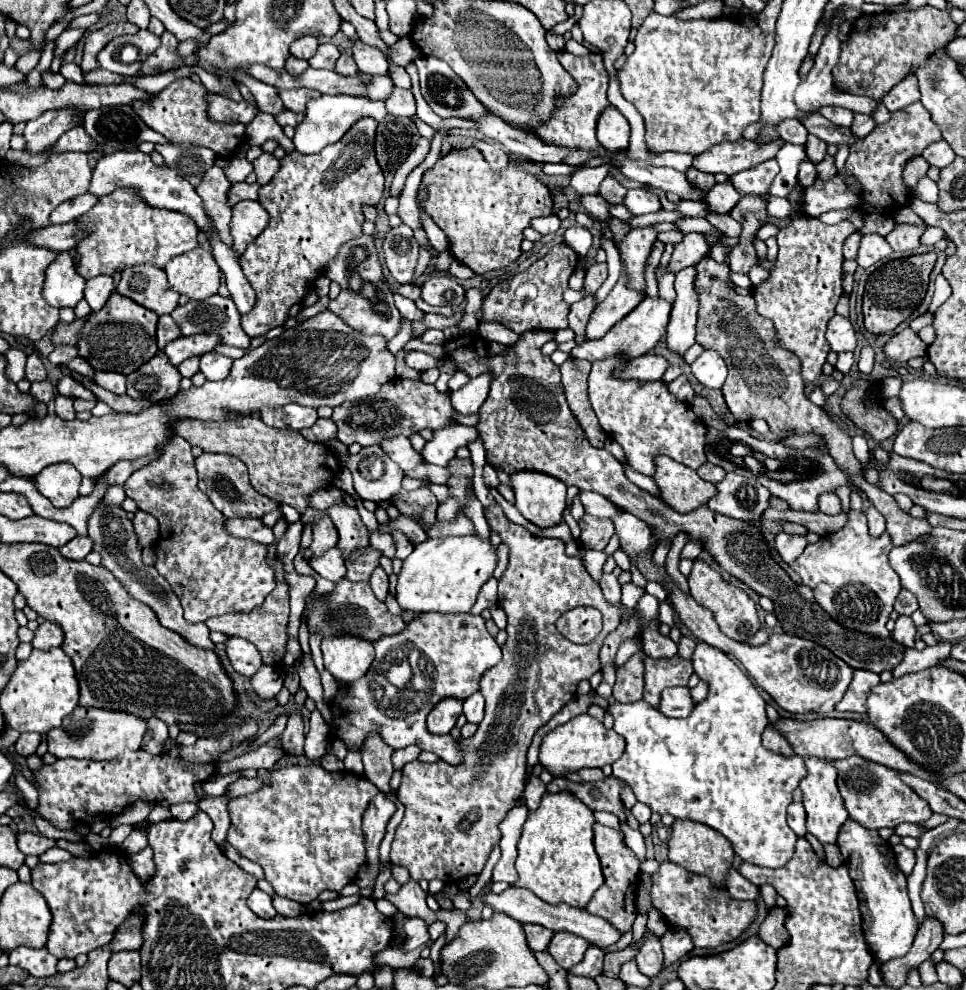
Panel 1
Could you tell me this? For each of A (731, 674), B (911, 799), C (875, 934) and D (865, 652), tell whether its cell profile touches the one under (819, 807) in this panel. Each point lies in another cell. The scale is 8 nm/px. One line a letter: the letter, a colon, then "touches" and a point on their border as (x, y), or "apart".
A: touches (806, 772)
B: touches (838, 789)
C: touches (839, 829)
D: apart

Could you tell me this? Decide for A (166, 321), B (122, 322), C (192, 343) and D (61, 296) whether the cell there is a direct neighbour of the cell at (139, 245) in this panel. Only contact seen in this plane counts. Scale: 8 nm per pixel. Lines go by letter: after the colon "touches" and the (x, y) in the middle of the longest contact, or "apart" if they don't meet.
A: apart
B: apart
C: apart
D: touches (79, 273)

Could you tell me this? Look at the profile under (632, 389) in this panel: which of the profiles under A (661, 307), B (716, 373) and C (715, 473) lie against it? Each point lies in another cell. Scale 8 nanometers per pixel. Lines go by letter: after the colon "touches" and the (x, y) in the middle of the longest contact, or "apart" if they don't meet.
A: touches (611, 357)
B: apart
C: touches (701, 465)

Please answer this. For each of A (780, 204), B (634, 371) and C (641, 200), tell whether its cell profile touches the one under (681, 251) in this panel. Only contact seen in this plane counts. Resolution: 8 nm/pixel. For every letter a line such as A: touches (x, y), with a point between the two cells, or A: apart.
A: apart
B: apart
C: apart

